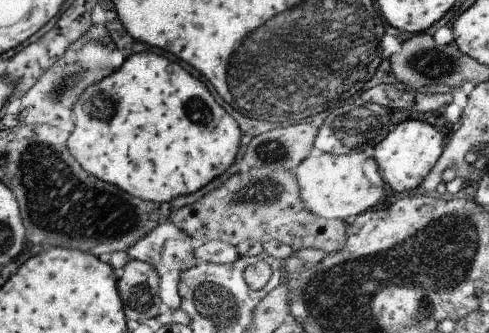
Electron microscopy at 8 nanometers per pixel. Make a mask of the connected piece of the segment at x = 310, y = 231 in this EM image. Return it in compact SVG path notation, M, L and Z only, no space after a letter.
M245 168L211 190L197 202L172 212L169 220L191 238L202 242L222 241L237 245L242 240L278 240L294 250L319 248L335 253L345 246L347 220L327 219L311 213L301 198L294 171L278 168Z

